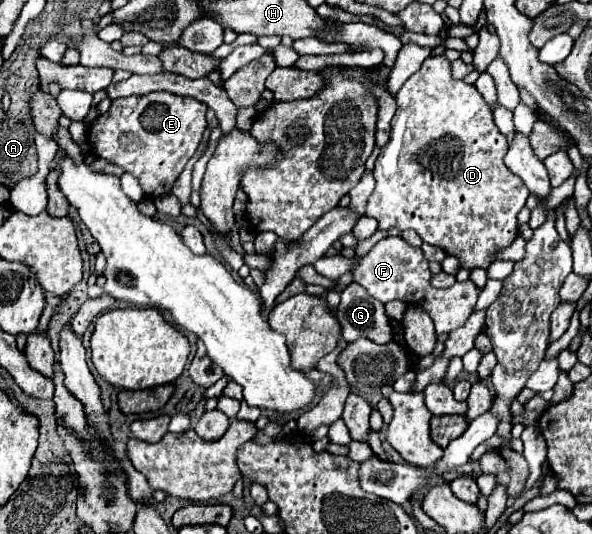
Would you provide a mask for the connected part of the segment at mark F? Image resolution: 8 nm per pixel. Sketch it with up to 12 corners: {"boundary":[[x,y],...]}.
{"boundary":[[398,235],[364,257],[320,257],[332,281],[352,273],[374,299],[420,305],[436,333],[472,315],[480,289],[430,285],[420,247]]}

